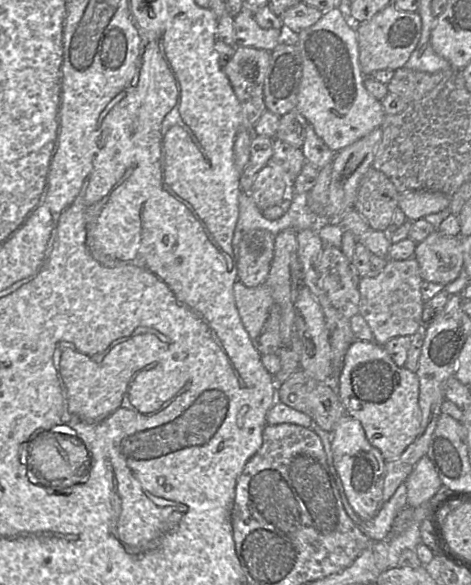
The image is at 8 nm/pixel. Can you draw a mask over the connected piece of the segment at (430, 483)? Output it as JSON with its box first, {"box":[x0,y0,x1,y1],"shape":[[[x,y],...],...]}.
{"box":[405,455,442,508],"shape":[[[427,455],[416,463],[405,483],[407,486],[407,505],[413,508],[429,502],[442,485]]]}

